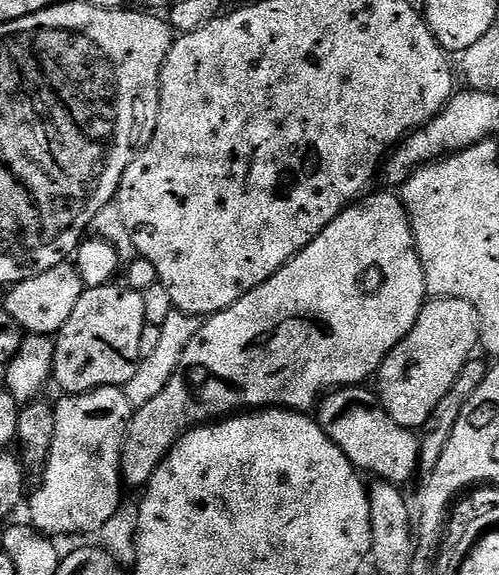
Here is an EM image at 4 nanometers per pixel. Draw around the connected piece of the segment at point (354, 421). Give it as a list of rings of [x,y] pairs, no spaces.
[[[363,384],[340,386],[323,394],[317,406],[319,427],[345,452],[356,470],[364,475],[372,474],[375,480],[404,484],[419,470],[420,435],[390,418],[378,397],[367,388]]]

